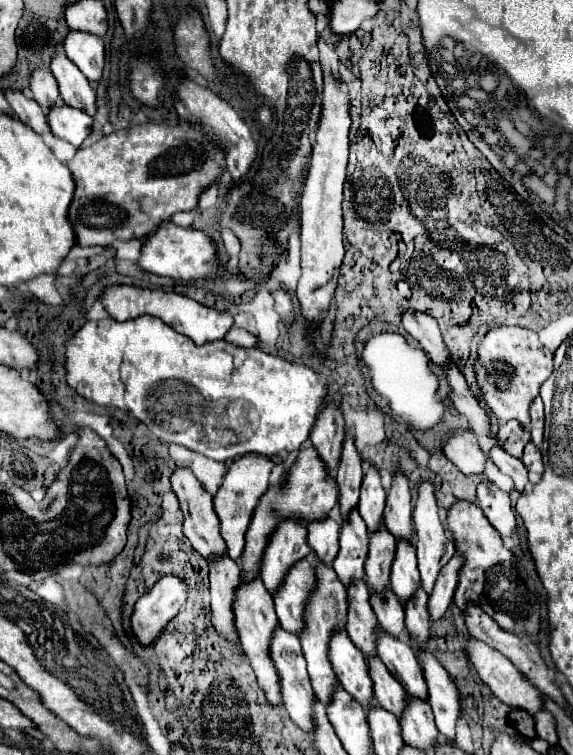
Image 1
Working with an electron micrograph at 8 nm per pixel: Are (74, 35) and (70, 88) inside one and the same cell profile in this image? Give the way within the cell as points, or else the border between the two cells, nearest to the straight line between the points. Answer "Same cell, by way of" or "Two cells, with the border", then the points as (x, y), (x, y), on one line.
Two cells, with the border (61, 50), (65, 51), (67, 58), (83, 72), (90, 80), (90, 83), (94, 84)

